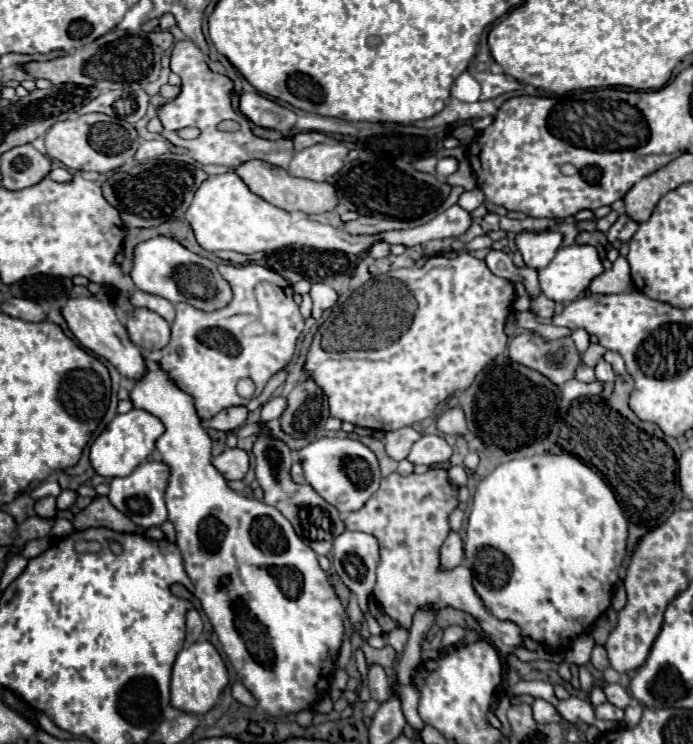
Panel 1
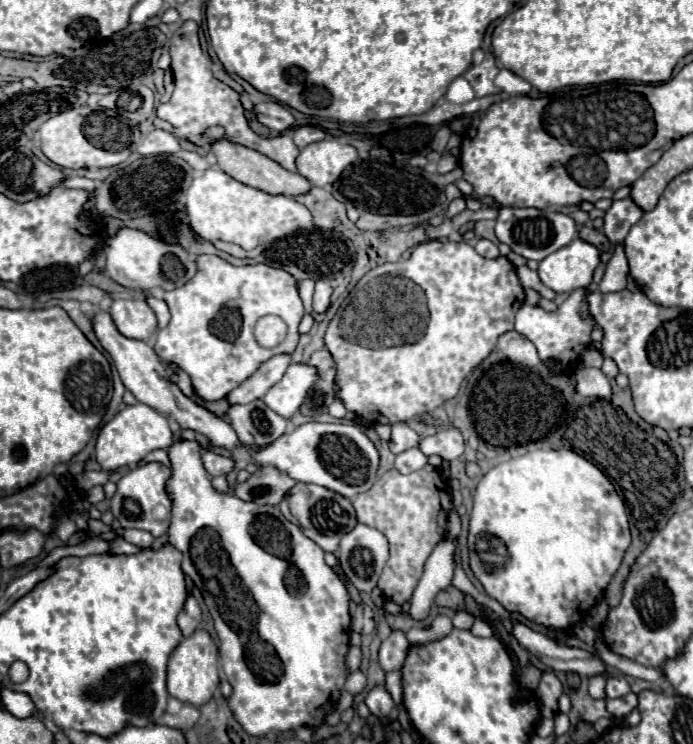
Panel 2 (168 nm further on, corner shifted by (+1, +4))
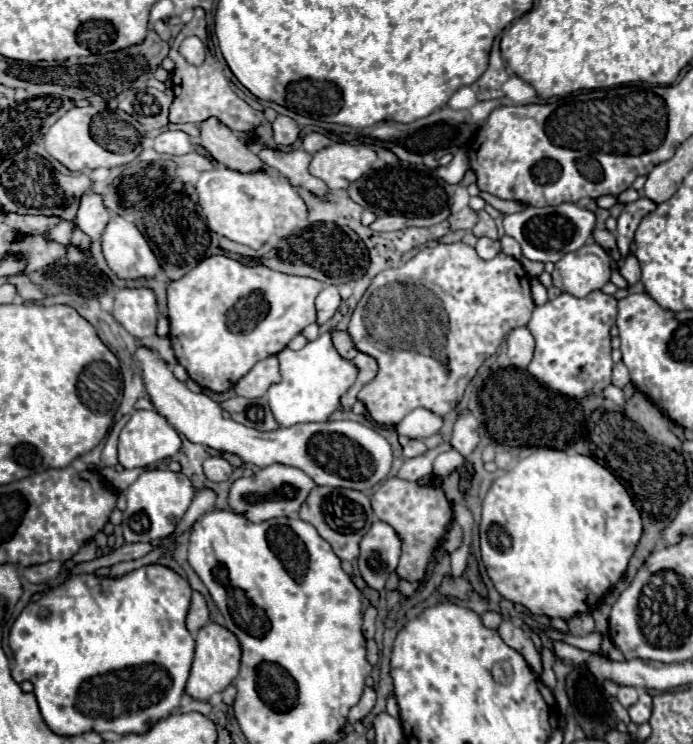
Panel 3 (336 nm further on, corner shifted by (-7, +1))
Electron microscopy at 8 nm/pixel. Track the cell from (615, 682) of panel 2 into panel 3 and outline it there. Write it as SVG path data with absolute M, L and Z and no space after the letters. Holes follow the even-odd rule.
M622 686L622 688L618 690L616 698L618 698L618 702L620 702L624 708L628 708L628 706L632 706L632 704L638 700L638 690L636 690L636 688L630 688L630 686Z

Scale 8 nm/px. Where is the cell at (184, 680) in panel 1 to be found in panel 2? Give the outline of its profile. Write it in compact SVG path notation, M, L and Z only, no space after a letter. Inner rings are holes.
M196 629L190 637L186 637L172 653L168 661L168 693L182 703L190 705L204 705L210 701L212 693L220 685L220 675L218 675L218 647L214 639L210 637L208 631Z

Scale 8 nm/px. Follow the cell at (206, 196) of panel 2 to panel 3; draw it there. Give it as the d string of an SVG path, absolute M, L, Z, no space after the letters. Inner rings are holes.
M216 166L210 172L202 172L198 184L198 204L208 220L208 228L238 244L246 244L258 250L270 236L286 238L294 228L306 224L308 208L296 188L276 172L240 174L224 166Z

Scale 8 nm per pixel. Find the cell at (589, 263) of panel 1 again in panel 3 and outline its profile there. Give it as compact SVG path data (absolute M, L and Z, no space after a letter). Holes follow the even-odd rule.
M588 240L580 250L564 254L556 264L552 272L552 284L560 288L562 292L568 292L576 298L582 298L590 294L592 290L602 288L610 280L610 256L604 252L602 246L598 246L594 240Z

